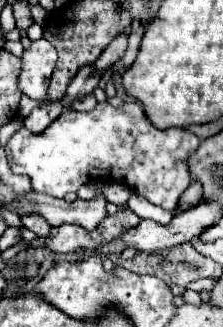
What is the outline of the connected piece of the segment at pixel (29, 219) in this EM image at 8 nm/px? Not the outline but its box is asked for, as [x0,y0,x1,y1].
[21,215,51,237]

